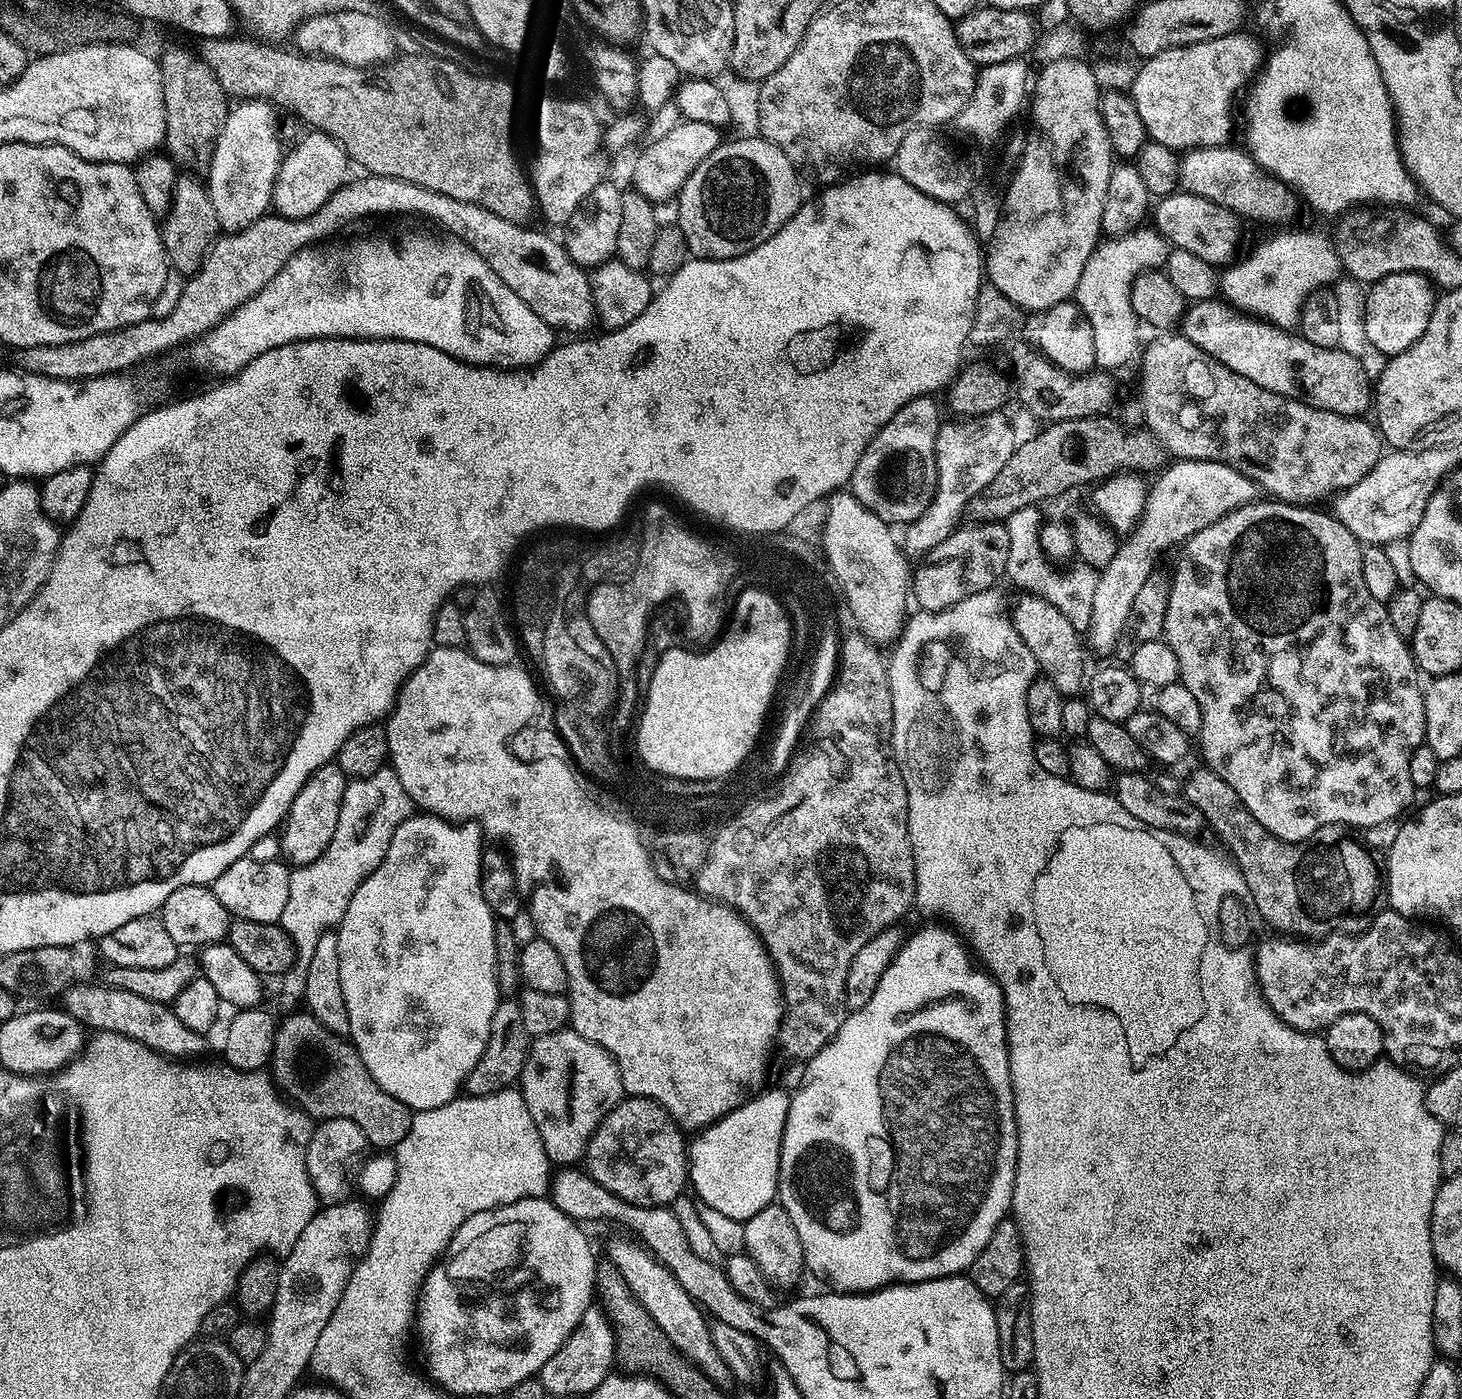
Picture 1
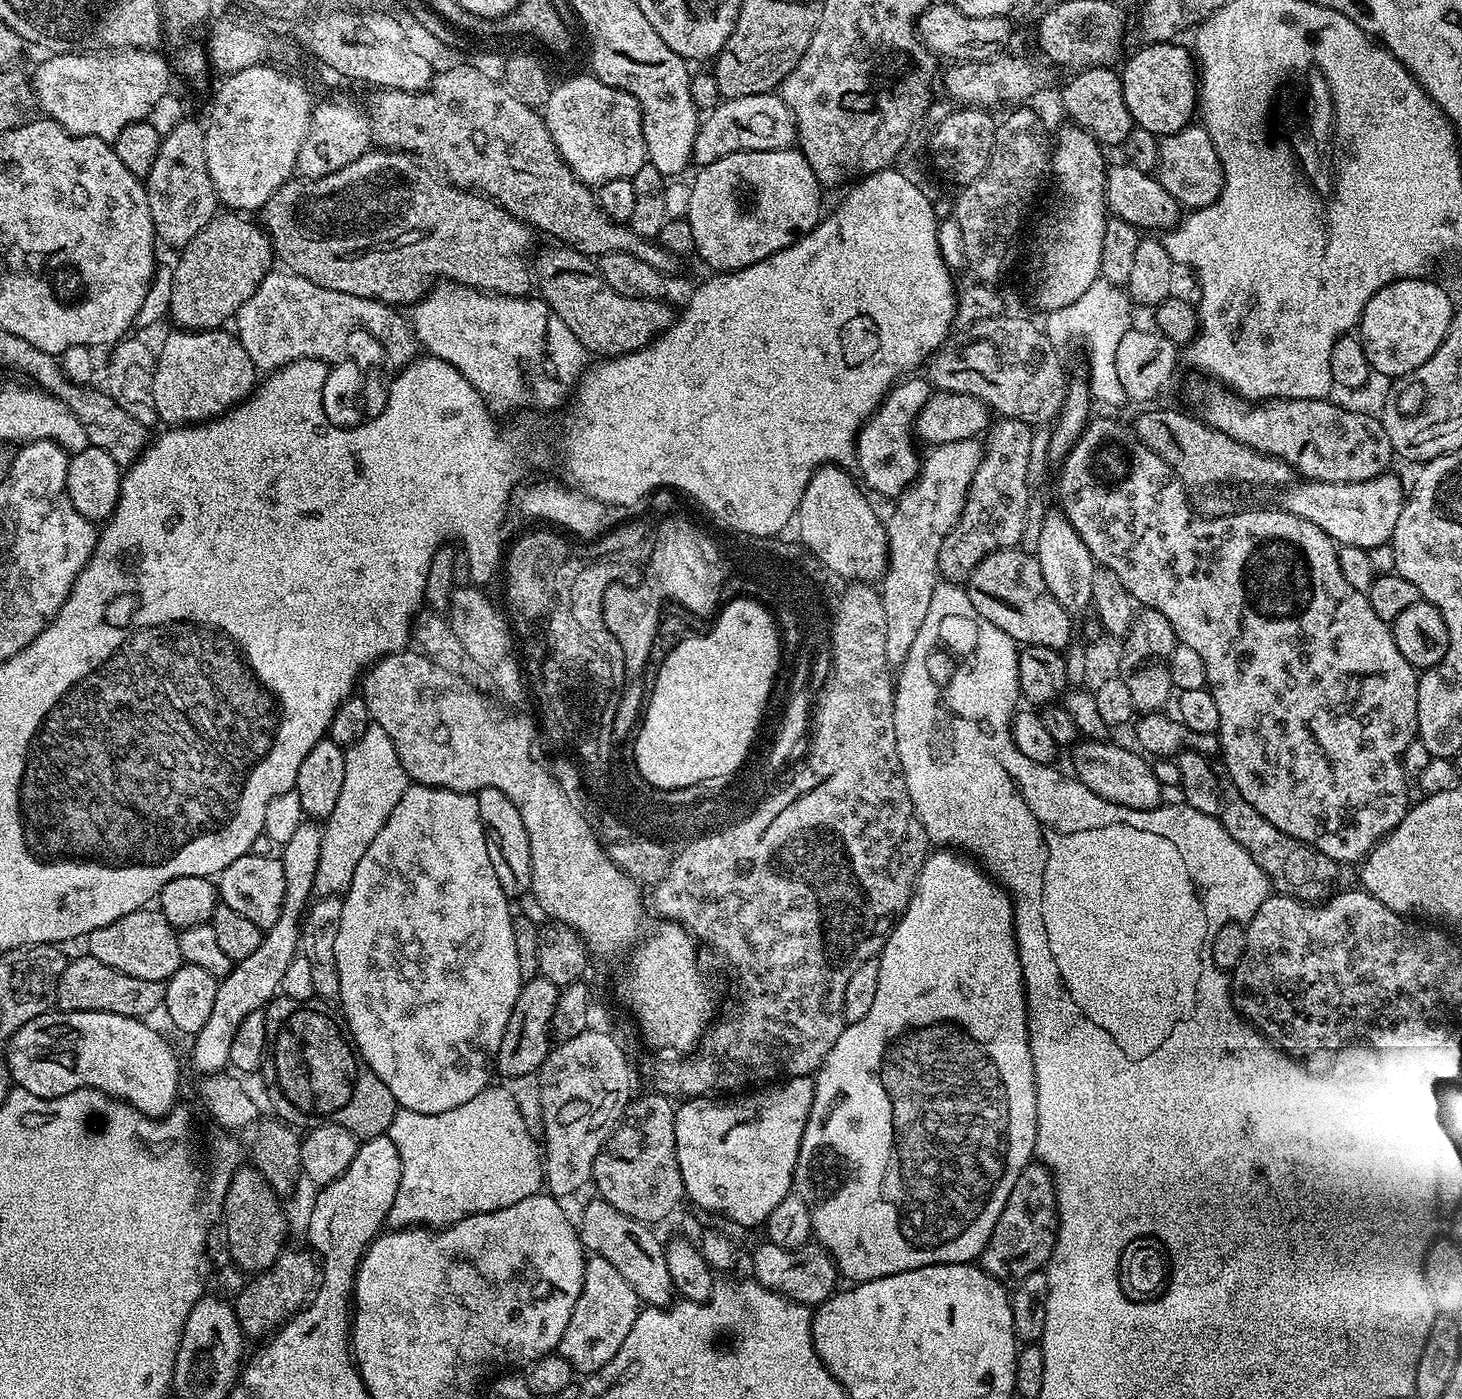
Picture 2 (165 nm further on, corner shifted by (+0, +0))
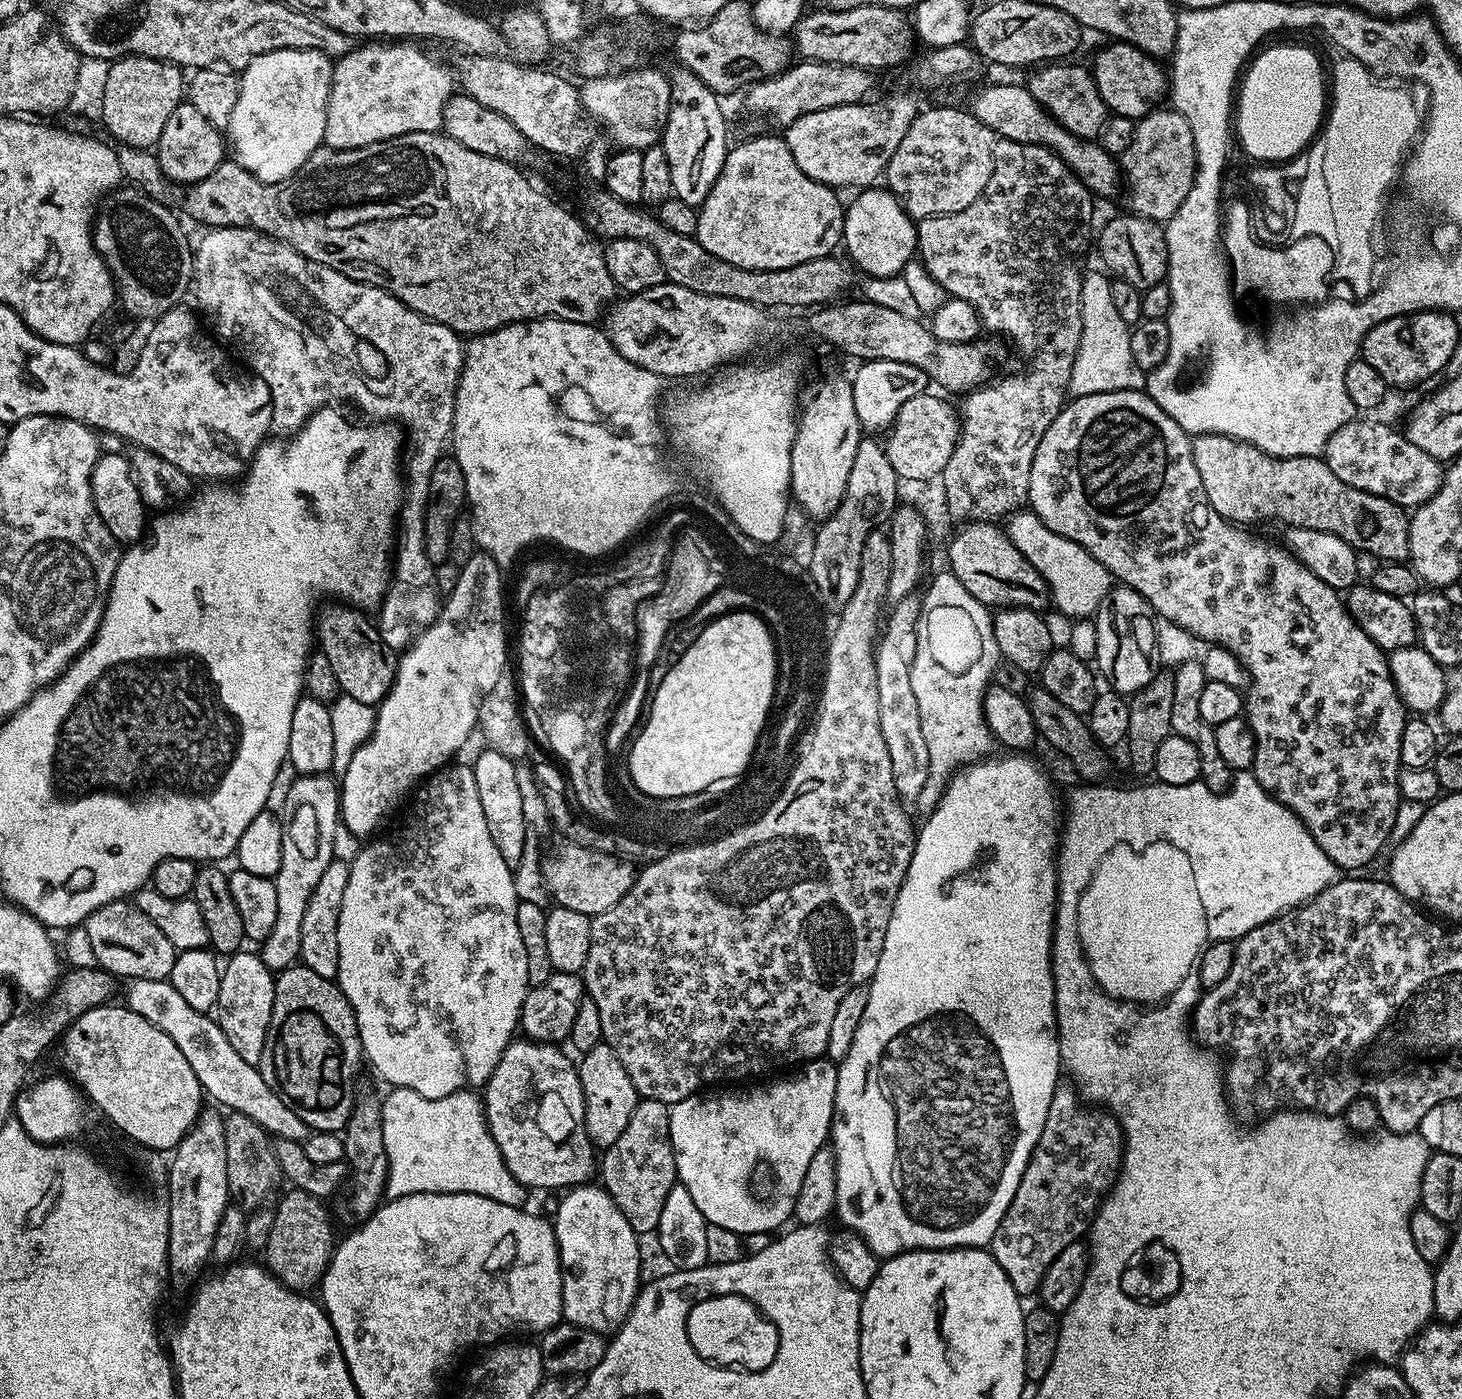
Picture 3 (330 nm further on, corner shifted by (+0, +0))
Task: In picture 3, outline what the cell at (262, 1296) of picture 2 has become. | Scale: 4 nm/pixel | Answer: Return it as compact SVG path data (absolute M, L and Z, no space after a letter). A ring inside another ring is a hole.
M292 1188L288 1190L288 1193L285 1194L284 1197L280 1200L280 1205L275 1205L274 1208L274 1226L270 1226L270 1238L266 1238L266 1246L262 1249L262 1263L265 1268L268 1269L269 1272L272 1273L273 1276L278 1277L280 1279L281 1284L284 1284L286 1287L291 1288L293 1292L302 1292L307 1293L308 1288L312 1288L321 1283L324 1279L324 1272L327 1268L330 1267L330 1261L332 1259L332 1254L334 1251L334 1240L332 1244L332 1220L328 1217L328 1212L324 1209L325 1201L318 1196L311 1196L310 1194L306 1194L302 1190L298 1190L297 1188Z

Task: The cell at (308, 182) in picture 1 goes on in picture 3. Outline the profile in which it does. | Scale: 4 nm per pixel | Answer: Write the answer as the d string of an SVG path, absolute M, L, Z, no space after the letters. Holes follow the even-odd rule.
M372 42L369 48L353 47L350 54L339 57L332 70L326 128L323 143L329 148L354 150L374 142L393 140L411 132L439 132L444 128L444 111L454 95L454 72L431 60L416 42Z

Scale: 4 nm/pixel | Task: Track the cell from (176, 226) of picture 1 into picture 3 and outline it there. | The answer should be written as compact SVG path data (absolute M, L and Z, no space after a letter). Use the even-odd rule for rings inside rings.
M182 102L176 107L174 114L170 114L170 118L166 118L166 126L162 126L162 138L156 143L154 151L156 161L162 166L162 174L166 179L173 180L176 184L193 184L210 174L214 174L214 170L218 170L218 166L224 163L226 140L221 129L215 128L210 122L206 122L205 116L191 102Z

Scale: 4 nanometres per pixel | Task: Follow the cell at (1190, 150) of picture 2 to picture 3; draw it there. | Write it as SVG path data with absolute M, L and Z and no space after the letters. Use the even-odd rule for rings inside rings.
M1165 106L1165 108L1159 108L1160 107L1157 107L1155 110L1149 112L1148 115L1142 116L1139 120L1135 121L1136 129L1134 130L1134 138L1130 142L1130 146L1126 146L1126 150L1124 151L1123 156L1119 157L1118 163L1122 169L1122 180L1123 183L1126 185L1126 192L1128 188L1128 204L1130 207L1132 207L1129 209L1131 209L1131 211L1135 213L1135 215L1144 216L1148 220L1166 222L1170 219L1171 216L1173 216L1173 214L1176 213L1176 211L1178 210L1178 206L1182 206L1182 202L1186 202L1186 194L1190 194L1190 186L1194 186L1194 178L1196 177L1196 151L1194 150L1194 134L1190 134L1190 122L1186 122L1186 118L1182 118L1182 114L1173 110L1171 107Z

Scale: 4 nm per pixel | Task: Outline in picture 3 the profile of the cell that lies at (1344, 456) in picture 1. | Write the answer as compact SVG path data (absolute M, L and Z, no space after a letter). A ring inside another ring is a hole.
M1363 418L1338 429L1326 442L1322 459L1346 486L1366 490L1366 494L1378 494L1405 510L1415 510L1425 504L1444 481L1441 461L1426 454L1426 450L1418 450L1403 431L1395 432L1388 424L1375 424Z

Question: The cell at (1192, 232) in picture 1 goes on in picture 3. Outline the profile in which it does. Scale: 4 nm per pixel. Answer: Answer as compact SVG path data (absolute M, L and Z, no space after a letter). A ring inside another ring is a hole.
M988 84L972 96L970 114L982 122L995 136L1023 144L1037 144L1058 154L1068 163L1068 168L1080 179L1093 197L1112 196L1122 188L1122 169L1117 157L1111 156L1099 143L1070 134L1046 109L1020 84Z

